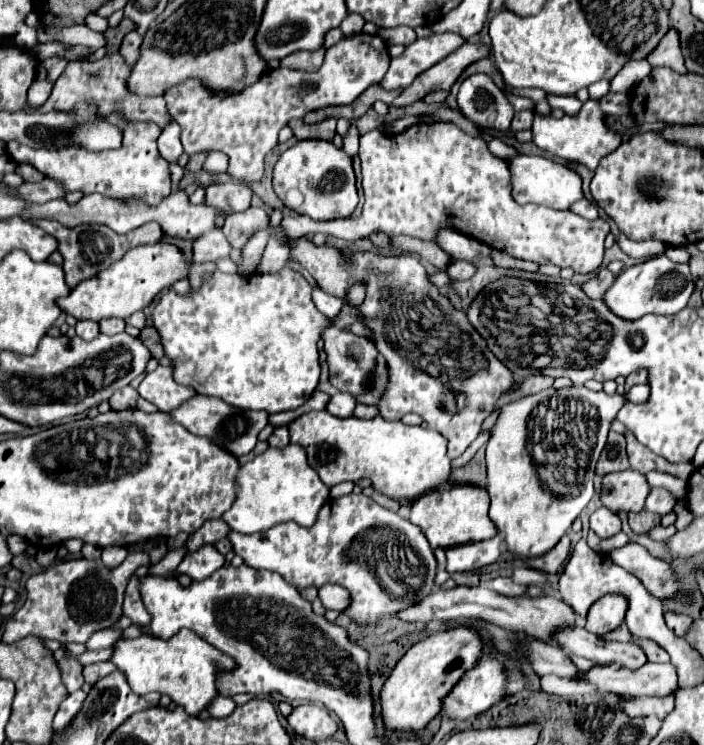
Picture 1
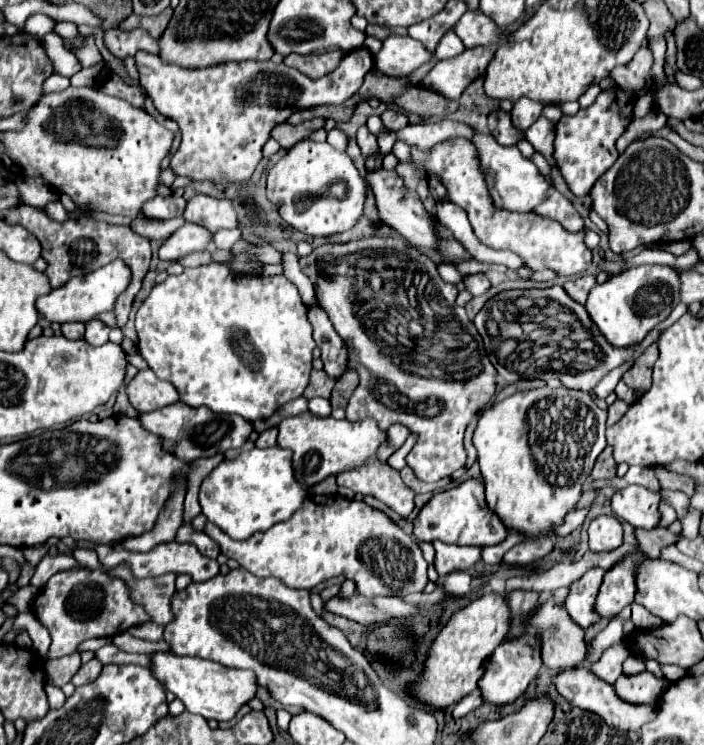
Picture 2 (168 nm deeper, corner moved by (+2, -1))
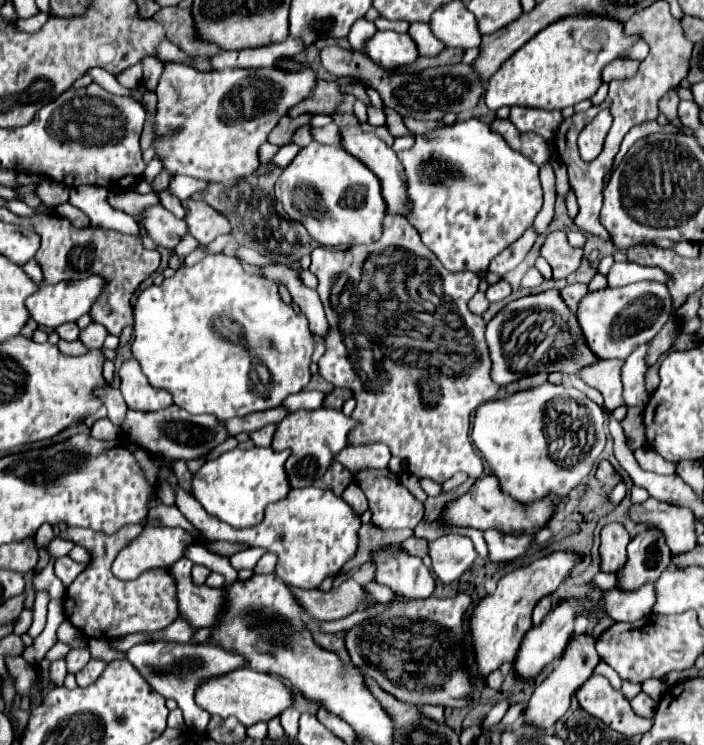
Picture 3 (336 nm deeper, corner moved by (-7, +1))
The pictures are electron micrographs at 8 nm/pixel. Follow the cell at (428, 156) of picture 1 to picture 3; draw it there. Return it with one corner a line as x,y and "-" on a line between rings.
550,232
540,250
546,262
554,270
554,280
562,280
576,272
582,260
582,248
570,248
564,232

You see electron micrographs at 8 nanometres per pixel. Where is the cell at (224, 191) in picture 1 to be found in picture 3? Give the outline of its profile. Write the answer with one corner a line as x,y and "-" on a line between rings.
190,198
190,200
182,202
182,206
186,210
184,220
188,222
188,234
192,238
196,238
200,242
200,246
206,246
216,236
230,232
228,220
220,212
210,208
204,200
192,200

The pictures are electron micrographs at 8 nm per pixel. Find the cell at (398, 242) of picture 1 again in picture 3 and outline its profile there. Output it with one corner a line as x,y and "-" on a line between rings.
534,228
526,230
524,236
520,236
512,246
508,246
500,256
496,256
496,258
490,262
490,268
488,268
488,270
490,270
490,272
496,272
496,274
500,274
500,276
504,276
506,272
514,270
514,268
524,260
524,256
526,256
528,250
532,248
534,240
536,240

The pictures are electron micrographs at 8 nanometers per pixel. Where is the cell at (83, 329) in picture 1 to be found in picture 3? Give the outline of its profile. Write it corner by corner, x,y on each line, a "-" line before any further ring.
68,322
68,324
64,324
64,326
58,326
54,332
56,332
62,340
68,340
68,342
76,340
78,334
80,334
80,330
78,330
78,326
76,326
74,322

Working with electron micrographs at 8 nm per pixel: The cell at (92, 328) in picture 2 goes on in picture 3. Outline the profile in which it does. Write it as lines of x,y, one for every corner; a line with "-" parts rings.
92,322
86,330
80,332
80,338
78,338
78,340
80,340
84,346
88,346
88,348
102,348
106,336
108,336
108,332
104,330
104,326
98,326
98,324

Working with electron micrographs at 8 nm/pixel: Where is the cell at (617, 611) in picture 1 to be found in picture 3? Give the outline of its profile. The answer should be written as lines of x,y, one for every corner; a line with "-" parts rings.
644,530
628,544
628,562
618,572
618,588
636,590
646,582
656,582
670,568
672,554
660,530

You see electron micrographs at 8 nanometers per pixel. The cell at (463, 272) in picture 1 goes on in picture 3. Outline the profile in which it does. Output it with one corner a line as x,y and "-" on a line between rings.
500,280
498,284
492,284
488,290
486,290
486,298
490,302
498,302
498,300
504,300
508,294
510,294
510,284
506,280

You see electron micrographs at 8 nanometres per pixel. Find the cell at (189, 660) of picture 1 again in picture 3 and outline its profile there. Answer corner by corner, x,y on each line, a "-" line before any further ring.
242,668
226,676
210,678
208,682
204,682
204,686
200,686
196,692
196,704
206,712
218,714
222,718
236,716
248,728
258,722
270,722
272,718
288,710
292,704
292,690
280,678
260,674
250,668

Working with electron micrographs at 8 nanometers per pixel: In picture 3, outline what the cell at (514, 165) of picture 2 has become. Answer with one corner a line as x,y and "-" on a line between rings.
470,118
466,122
456,122
452,126
438,126
430,132
424,132
420,136
414,136
414,146
408,148
408,150
402,150
398,152
398,158
404,166
404,174
408,178
408,202
410,202
410,210
404,214
406,220
418,230
424,246
428,250
432,250
436,254
436,258
442,262
442,266
448,270
448,272
480,272
480,270
486,270
490,260
500,254
504,248
508,248
512,242
516,242
524,230
528,230
532,226
532,220
536,218
536,214
540,212
542,208
542,186
540,186
540,176
538,176
538,168
528,160
524,158
522,154
516,154
516,150
512,150
504,138
500,138
500,134
494,134
490,130
490,126
478,118

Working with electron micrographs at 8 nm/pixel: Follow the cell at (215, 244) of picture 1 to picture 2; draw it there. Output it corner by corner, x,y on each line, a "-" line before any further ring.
185,224
159,248
159,258
179,260
187,254
207,250
209,242
213,242
213,234
207,232
207,228
199,228
199,224

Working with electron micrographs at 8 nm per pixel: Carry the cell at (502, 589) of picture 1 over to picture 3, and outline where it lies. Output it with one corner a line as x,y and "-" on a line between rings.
542,598
542,600
536,604
536,608
534,608
532,622
534,622
534,624
540,624
542,618
544,618
550,610
552,610
552,602
550,602
550,598

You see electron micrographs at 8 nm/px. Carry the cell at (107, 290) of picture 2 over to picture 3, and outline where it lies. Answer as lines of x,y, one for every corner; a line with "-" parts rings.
90,276
76,282
60,282
60,284
40,284
40,288
26,298
28,314
32,320
38,322
40,328
58,328
64,322
76,322
80,316
88,314
90,306
96,302
96,298
102,294
104,280
98,276

